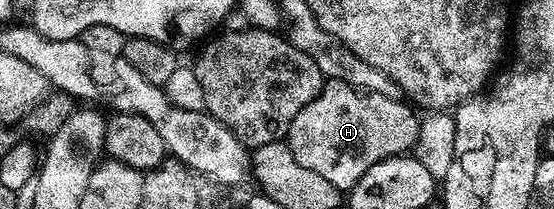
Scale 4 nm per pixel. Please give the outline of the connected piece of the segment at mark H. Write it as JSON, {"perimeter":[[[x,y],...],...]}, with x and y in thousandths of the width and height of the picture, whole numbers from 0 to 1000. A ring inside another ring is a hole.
{"perimeter":[[[599,373],[583,388],[581,431],[570,478],[563,478],[563,498],[549,498],[549,517],[534,536],[534,574],[527,574],[513,675],[545,799],[585,842],[585,861],[606,880],[610,909],[630,919],[643,861],[650,861],[650,842],[657,842],[657,823],[671,804],[671,785],[686,785],[686,766],[695,756],[731,742],[745,703],[758,579],[756,550],[747,541],[749,512],[724,464],[670,450],[664,431],[644,431],[639,411]]]}

